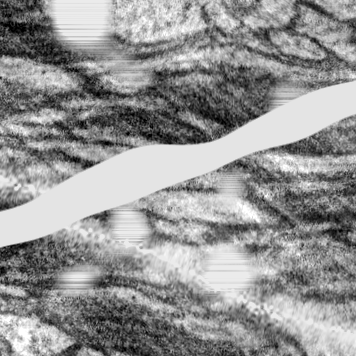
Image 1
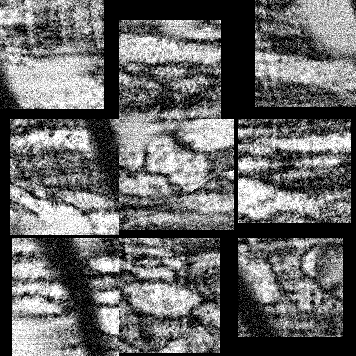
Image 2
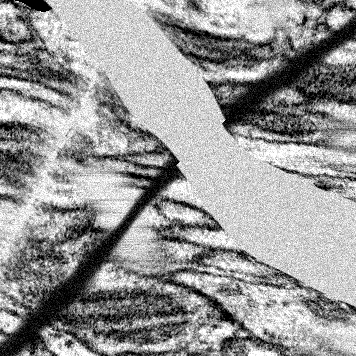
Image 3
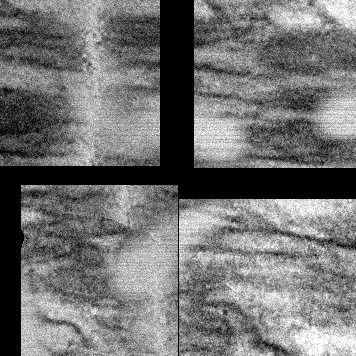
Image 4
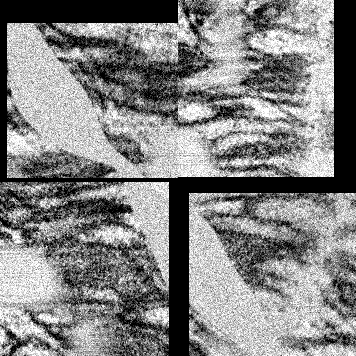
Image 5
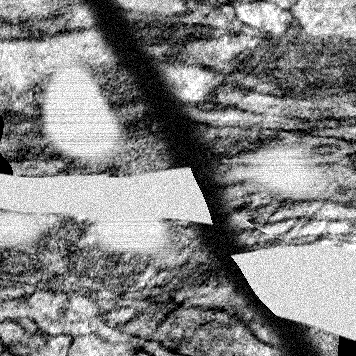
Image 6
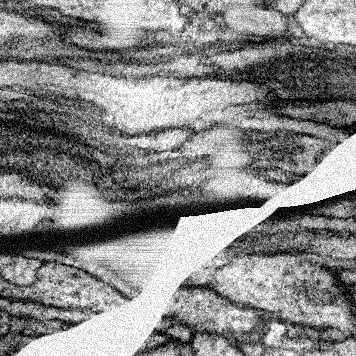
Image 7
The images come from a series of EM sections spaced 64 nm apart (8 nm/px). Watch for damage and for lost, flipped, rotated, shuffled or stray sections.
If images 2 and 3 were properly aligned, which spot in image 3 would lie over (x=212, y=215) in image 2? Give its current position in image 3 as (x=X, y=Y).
(x=355, y=48)

